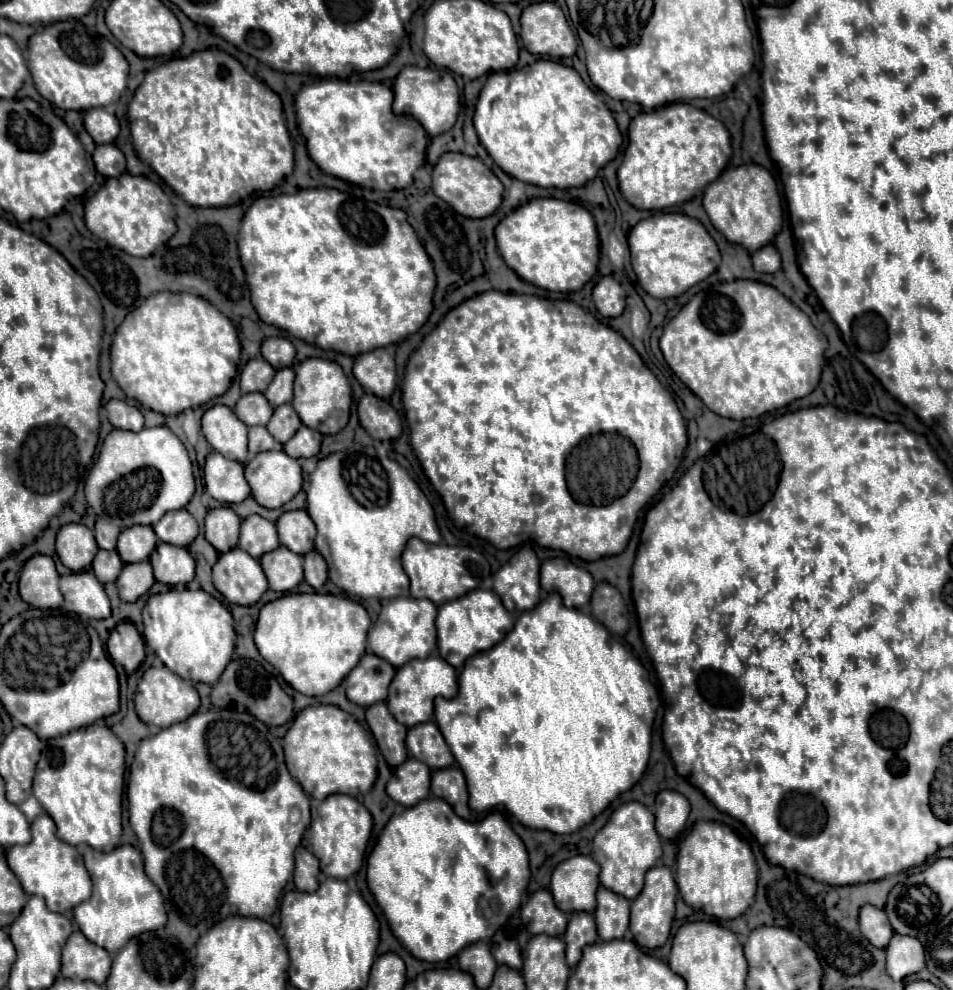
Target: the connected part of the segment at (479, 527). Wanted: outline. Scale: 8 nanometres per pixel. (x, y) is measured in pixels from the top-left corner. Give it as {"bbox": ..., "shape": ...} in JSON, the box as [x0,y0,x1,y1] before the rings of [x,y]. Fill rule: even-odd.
{"bbox":[403,290,687,560],"shape":[[[489,290],[451,308],[407,360],[403,378],[403,408],[409,424],[411,446],[433,488],[443,498],[451,520],[459,528],[489,540],[501,550],[513,548],[525,540],[533,540],[539,546],[565,550],[567,554],[583,560],[599,560],[603,556],[615,556],[623,552],[631,538],[639,510],[665,486],[665,482],[673,478],[679,458],[687,448],[685,422],[673,396],[663,388],[663,384],[643,364],[635,348],[617,330],[601,324],[591,312],[583,310],[575,302],[547,300],[529,294]]]}

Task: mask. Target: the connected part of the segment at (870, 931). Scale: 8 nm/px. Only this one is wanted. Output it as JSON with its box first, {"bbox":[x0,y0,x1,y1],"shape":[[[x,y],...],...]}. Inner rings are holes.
{"bbox":[859,904,893,948],"shape":[[[871,904],[861,906],[859,928],[861,928],[861,934],[877,948],[885,948],[893,936],[893,928],[889,928],[885,910],[871,906]]]}

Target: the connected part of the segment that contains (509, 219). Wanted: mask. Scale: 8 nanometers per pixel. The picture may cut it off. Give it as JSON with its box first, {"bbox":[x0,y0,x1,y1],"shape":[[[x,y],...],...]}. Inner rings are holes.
{"bbox":[495,198,599,290],"shape":[[[533,198],[507,214],[495,228],[497,248],[519,278],[551,290],[581,290],[597,272],[599,236],[593,216],[579,204],[557,198]]]}

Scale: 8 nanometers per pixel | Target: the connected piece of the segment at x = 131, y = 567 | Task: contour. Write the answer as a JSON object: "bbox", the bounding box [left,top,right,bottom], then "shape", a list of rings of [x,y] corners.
{"bbox":[117,560,155,602],"shape":[[[147,560],[135,562],[135,564],[125,564],[117,578],[117,590],[119,598],[123,602],[135,602],[139,596],[143,596],[151,586],[155,578],[151,572],[151,564]]]}

